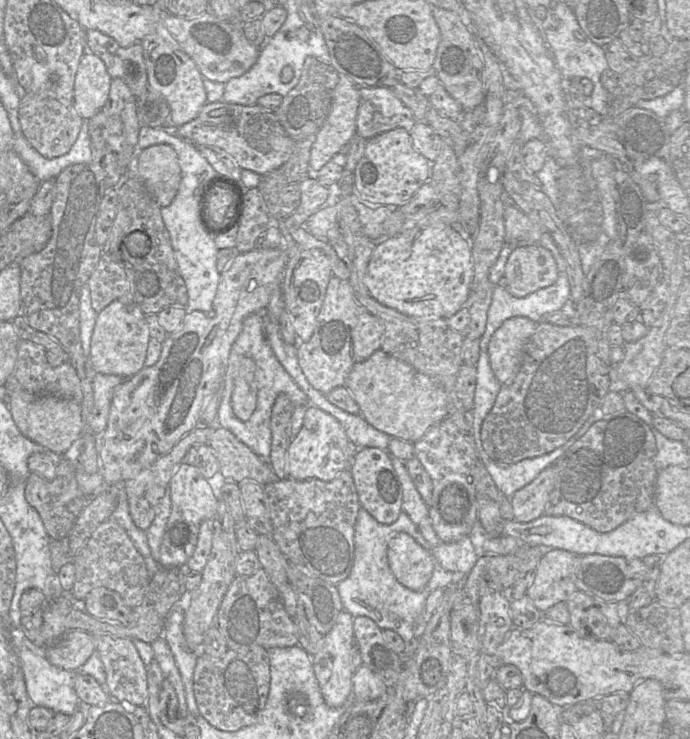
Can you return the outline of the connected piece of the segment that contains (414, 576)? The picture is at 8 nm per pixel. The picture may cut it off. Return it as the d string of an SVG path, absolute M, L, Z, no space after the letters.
M404 532L390 538L387 559L396 580L413 591L420 591L428 584L436 564L432 553Z

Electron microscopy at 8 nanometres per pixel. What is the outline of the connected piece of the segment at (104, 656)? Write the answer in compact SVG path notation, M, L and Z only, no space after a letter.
M92 634L95 650L103 663L107 689L115 701L127 701L132 705L143 705L148 696L147 666L141 659L131 639L118 638L110 634Z

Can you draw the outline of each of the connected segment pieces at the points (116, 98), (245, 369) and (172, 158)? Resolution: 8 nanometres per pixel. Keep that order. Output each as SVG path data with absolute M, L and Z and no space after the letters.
M112 78L106 104L94 117L84 120L88 126L91 161L70 165L56 176L53 202L48 214L51 219L50 238L42 250L18 261L21 267L21 315L32 328L46 333L60 343L81 382L84 442L77 463L71 465L82 495L68 504L68 510L75 516L79 515L90 497L109 490L108 484L98 473L95 434L85 428L85 421L93 409L92 380L96 372L91 368L80 341L79 301L81 289L101 257L119 263L120 237L131 224L127 213L118 209L106 243L102 247L98 245L95 224L102 198L108 190L117 188L125 178L138 142L141 126L135 101L136 98L127 84L120 78Z
M240 356L231 406L234 414L242 421L247 421L256 408L255 369L256 365L252 358Z
M164 144L144 149L138 157L138 171L144 187L160 208L169 206L177 194L181 180L175 150Z

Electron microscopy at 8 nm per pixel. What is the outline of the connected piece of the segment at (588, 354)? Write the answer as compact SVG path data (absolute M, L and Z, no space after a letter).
M538 323L534 334L524 345L519 372L509 384L502 385L494 406L482 423L482 446L489 458L499 466L548 454L580 430L613 388L613 367L606 366L599 358L596 339L590 329L579 323L571 326Z

